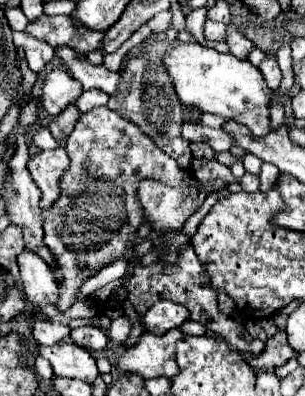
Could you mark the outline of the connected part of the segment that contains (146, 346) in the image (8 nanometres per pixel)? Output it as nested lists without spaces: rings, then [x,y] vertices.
[[[178,328],[170,330],[164,336],[154,336],[150,332],[144,332],[138,338],[138,344],[120,356],[118,368],[122,372],[136,372],[146,380],[158,376],[174,378],[174,374],[178,374],[174,346],[182,338],[186,338],[186,334],[180,332]]]

